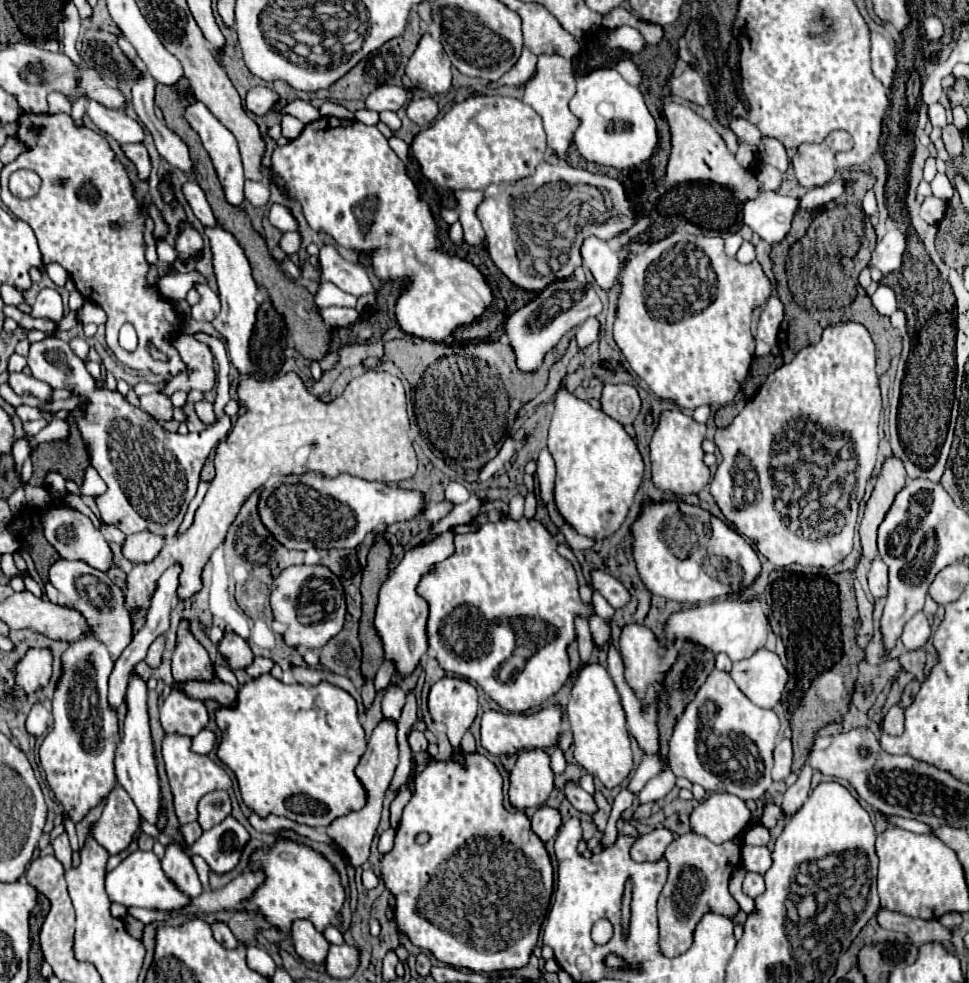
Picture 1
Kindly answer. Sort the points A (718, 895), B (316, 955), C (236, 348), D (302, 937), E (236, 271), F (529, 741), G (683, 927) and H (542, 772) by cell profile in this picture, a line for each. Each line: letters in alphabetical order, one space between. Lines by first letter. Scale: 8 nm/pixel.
A G
B D
C E
F
H

